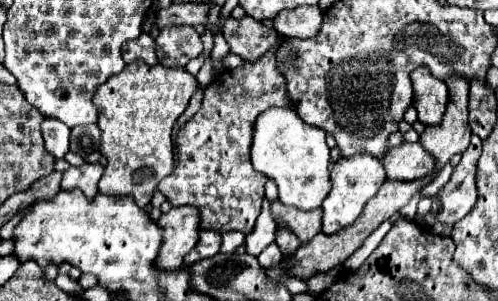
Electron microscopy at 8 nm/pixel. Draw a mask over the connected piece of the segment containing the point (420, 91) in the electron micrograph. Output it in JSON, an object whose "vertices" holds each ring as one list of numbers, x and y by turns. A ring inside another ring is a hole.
{"vertices":[[420,66,410,74,414,86,414,108,418,110,418,120,426,126,438,124,442,120,442,112,446,110,448,102,448,88,446,84,432,76,428,68]]}

